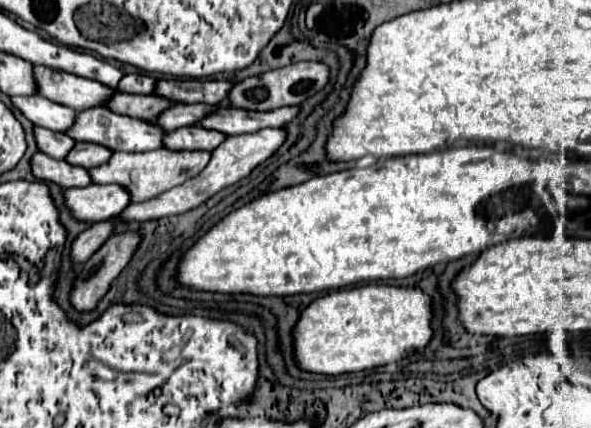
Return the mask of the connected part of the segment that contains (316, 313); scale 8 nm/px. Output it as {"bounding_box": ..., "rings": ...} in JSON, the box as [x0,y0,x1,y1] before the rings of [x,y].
{"bounding_box":[295,284,433,374],"rings":[[[365,284],[311,302],[295,328],[295,358],[303,370],[345,374],[385,366],[423,350],[433,340],[433,300],[421,288]]]}

